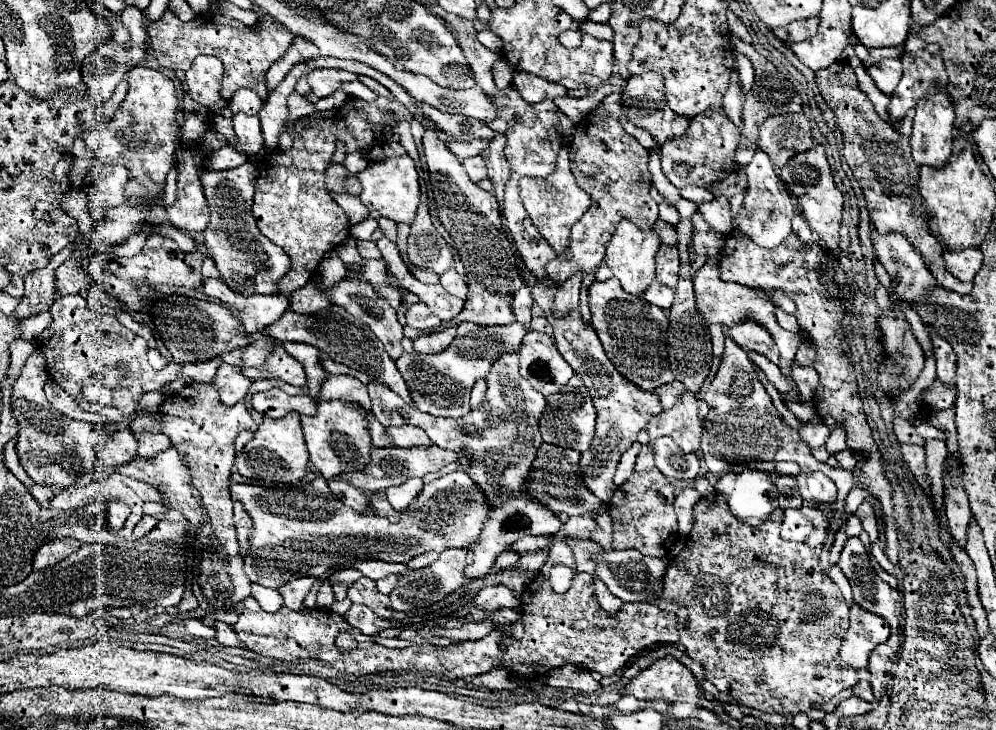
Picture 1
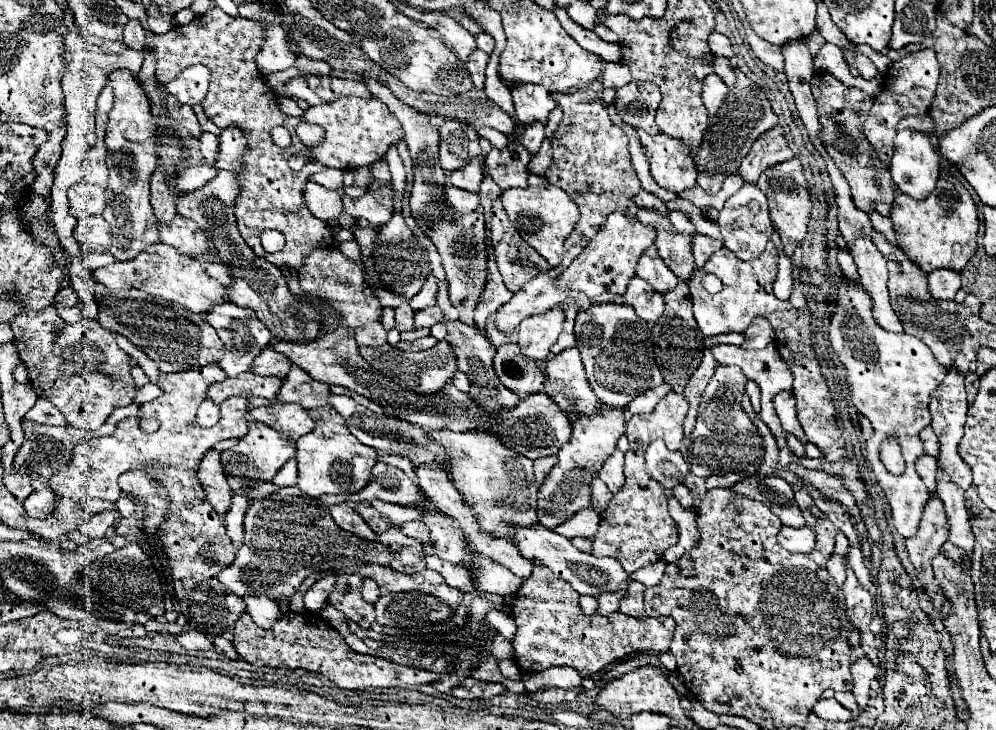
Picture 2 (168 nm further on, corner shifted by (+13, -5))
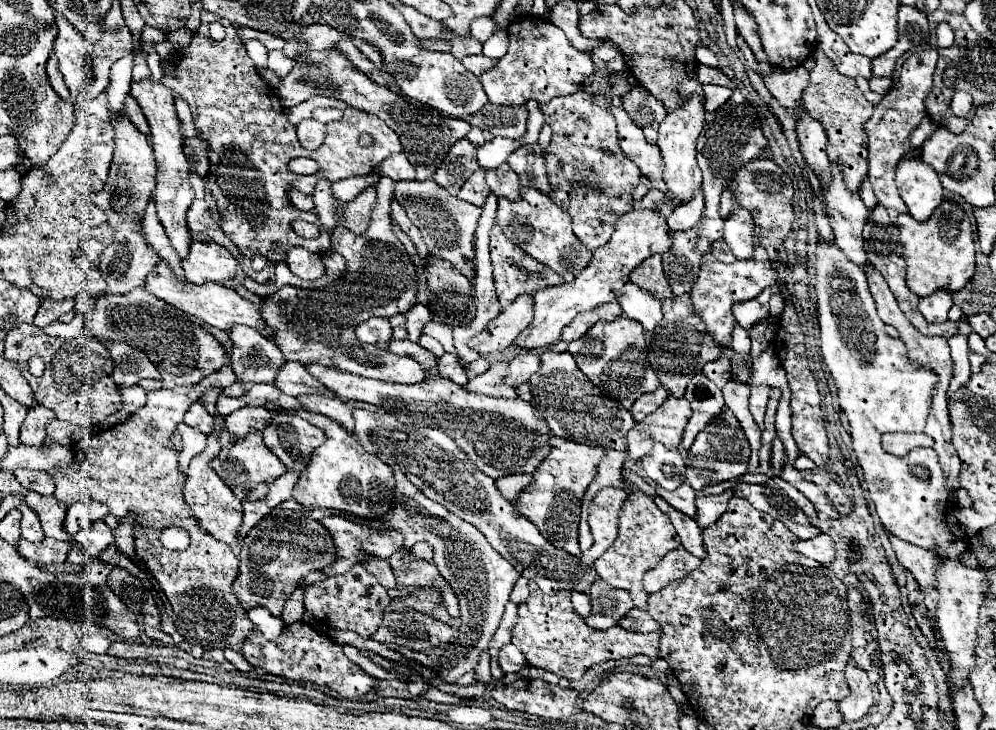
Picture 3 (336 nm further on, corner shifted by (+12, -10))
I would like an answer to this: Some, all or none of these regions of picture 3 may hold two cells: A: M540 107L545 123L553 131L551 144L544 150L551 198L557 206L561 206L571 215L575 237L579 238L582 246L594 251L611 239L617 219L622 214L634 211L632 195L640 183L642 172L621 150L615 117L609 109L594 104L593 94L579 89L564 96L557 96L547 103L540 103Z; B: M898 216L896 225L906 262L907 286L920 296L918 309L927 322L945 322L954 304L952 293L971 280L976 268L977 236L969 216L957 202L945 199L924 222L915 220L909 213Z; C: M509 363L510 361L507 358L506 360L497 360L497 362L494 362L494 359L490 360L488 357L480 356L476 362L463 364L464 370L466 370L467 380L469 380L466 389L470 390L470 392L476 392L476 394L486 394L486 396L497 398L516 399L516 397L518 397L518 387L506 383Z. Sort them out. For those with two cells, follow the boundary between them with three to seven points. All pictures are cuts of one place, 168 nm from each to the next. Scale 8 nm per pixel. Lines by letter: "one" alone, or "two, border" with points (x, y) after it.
A: one
B: two, border (952, 292), (939, 287), (920, 298)
C: two, border (491, 360), (485, 371), (469, 380)

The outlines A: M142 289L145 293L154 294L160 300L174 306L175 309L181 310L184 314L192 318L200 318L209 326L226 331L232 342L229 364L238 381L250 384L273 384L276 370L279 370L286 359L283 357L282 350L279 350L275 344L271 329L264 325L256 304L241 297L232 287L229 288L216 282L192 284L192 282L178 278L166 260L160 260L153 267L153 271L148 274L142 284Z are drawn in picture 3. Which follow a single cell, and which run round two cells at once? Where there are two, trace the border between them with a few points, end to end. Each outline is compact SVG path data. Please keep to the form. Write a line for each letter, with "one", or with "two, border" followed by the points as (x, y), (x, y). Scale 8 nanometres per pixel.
A: two, border (226, 331), (234, 323), (241, 323), (255, 327), (266, 337), (272, 338)

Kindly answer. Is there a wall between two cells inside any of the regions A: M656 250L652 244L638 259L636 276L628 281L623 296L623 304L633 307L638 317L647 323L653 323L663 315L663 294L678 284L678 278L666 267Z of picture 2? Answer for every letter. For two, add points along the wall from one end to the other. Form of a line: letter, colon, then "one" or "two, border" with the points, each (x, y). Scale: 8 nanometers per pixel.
A: two, border (635, 276), (639, 276), (662, 294)

